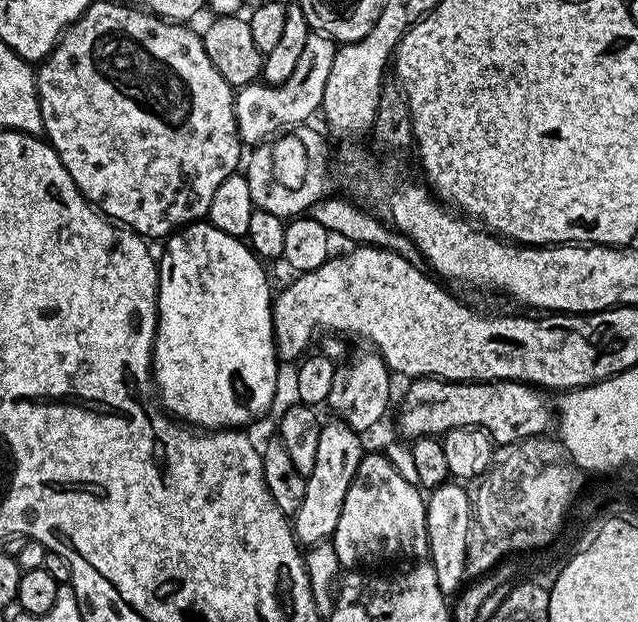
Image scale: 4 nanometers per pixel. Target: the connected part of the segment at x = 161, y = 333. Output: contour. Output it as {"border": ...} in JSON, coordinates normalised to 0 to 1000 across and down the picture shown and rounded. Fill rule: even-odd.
{"border":[[[323,354],[301,357],[260,384],[249,431],[249,518],[237,600],[254,658],[270,674],[320,693],[387,688],[431,646],[439,577],[425,519],[428,465],[418,455],[414,423],[379,383],[367,383]]]}

